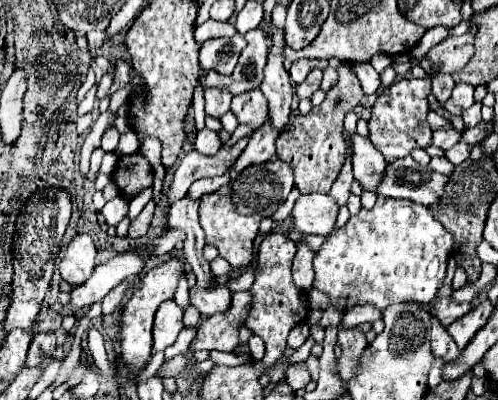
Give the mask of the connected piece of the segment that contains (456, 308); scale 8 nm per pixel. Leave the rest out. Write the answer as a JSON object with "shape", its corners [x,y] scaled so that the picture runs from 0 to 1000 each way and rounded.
{"shape":[[[904,638],[900,643],[900,683],[896,683],[896,703],[892,713],[884,718],[880,728],[880,743],[863,773],[863,783],[892,813],[900,818],[904,808],[912,808],[916,798],[924,798],[928,788],[940,788],[940,778],[948,778],[948,763],[944,758],[920,758],[908,748],[908,693],[912,693],[912,678],[916,678],[916,648]]]}

